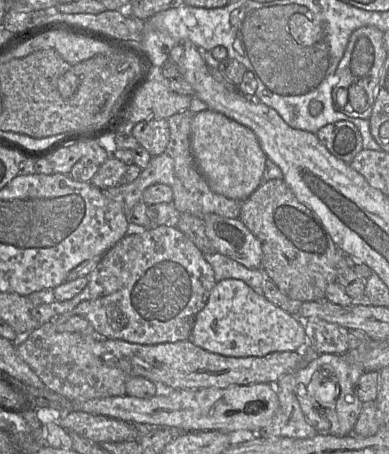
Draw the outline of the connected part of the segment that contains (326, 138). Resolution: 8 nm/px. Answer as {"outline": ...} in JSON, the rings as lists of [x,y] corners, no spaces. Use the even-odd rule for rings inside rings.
{"outline":[[[348,121],[327,124],[316,136],[330,153],[348,164],[363,149],[360,131]]]}

